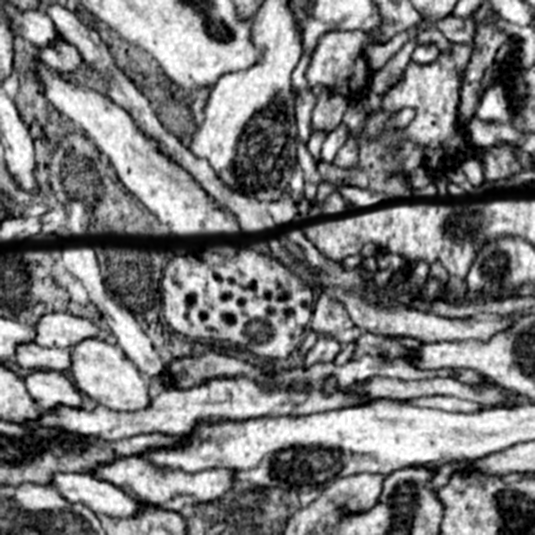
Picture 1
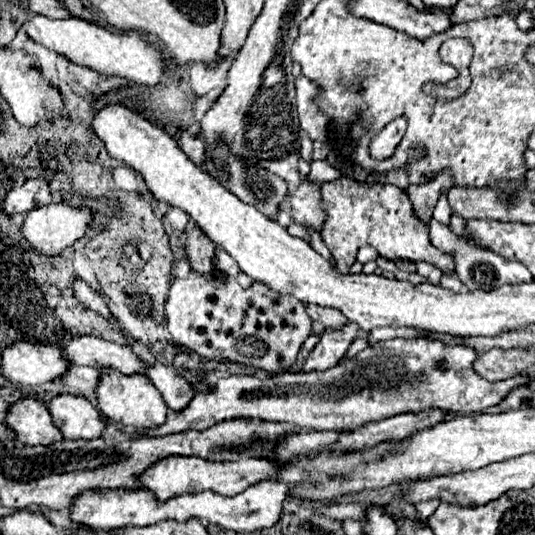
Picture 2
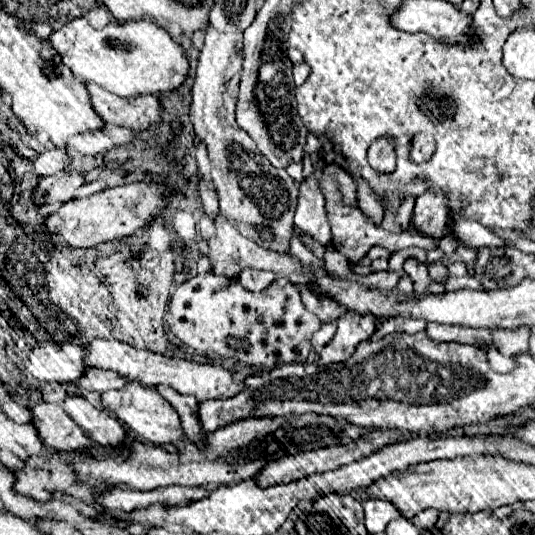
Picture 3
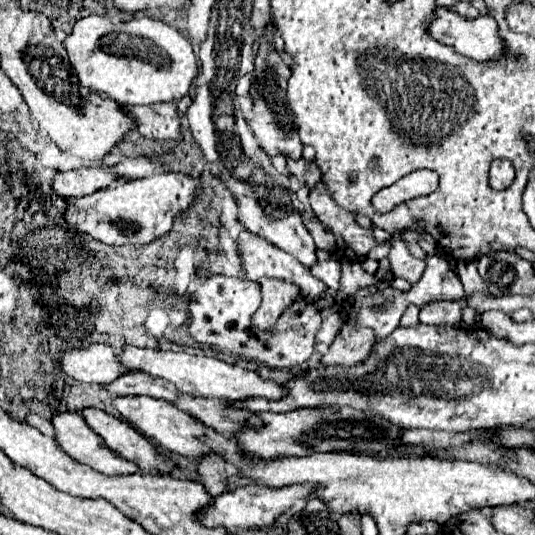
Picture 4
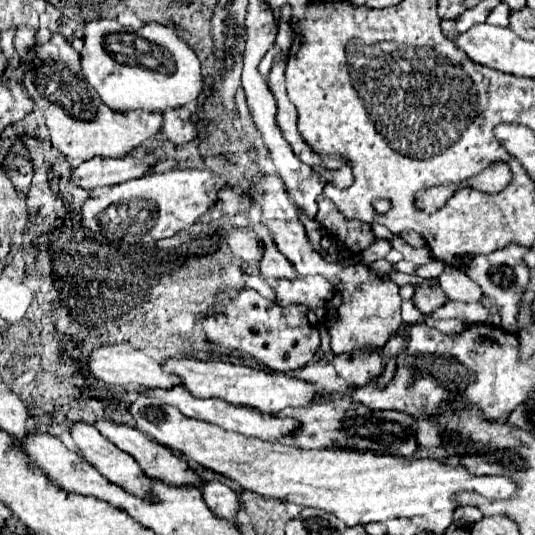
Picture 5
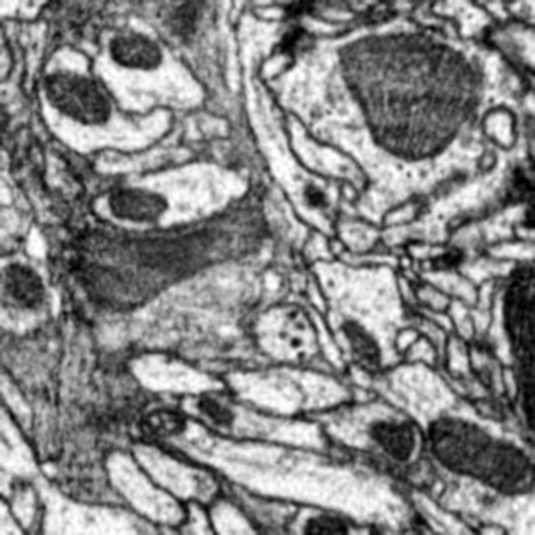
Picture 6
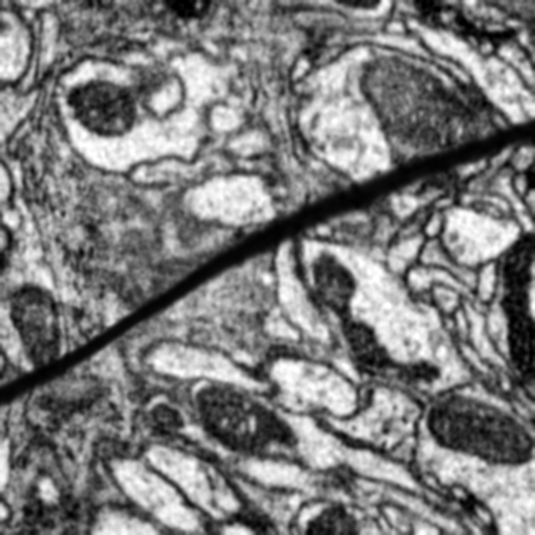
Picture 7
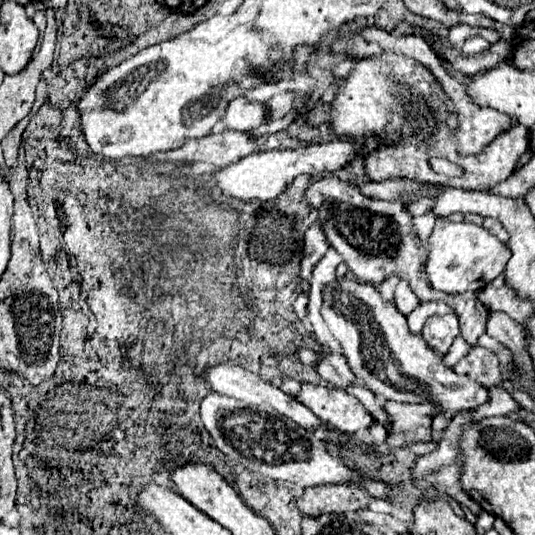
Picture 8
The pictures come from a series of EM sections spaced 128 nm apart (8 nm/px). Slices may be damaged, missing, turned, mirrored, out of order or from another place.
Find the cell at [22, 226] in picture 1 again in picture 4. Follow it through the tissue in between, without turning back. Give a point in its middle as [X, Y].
[85, 181]

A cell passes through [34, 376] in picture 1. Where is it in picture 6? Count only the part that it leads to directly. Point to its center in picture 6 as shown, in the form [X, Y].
[187, 482]

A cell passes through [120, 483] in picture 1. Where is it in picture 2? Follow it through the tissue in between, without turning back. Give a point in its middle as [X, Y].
[172, 476]

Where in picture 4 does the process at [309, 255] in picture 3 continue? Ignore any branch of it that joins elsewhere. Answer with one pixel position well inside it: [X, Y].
[329, 272]

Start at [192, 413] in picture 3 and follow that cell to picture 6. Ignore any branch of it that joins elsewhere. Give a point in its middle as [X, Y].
[230, 525]

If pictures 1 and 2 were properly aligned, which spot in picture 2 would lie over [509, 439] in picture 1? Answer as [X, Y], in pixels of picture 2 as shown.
[509, 447]

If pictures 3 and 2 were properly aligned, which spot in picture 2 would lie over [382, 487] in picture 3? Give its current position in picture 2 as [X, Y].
[372, 490]

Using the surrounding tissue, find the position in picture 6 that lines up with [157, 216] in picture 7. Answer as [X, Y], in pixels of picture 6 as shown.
[151, 199]

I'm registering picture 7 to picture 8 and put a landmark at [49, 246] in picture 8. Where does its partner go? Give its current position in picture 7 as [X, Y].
[55, 258]

